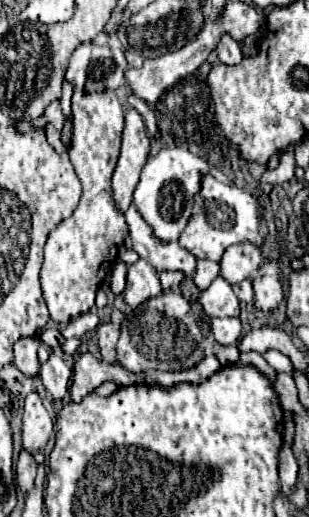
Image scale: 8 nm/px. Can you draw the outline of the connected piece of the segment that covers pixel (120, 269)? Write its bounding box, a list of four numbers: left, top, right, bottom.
[110,261,128,295]

